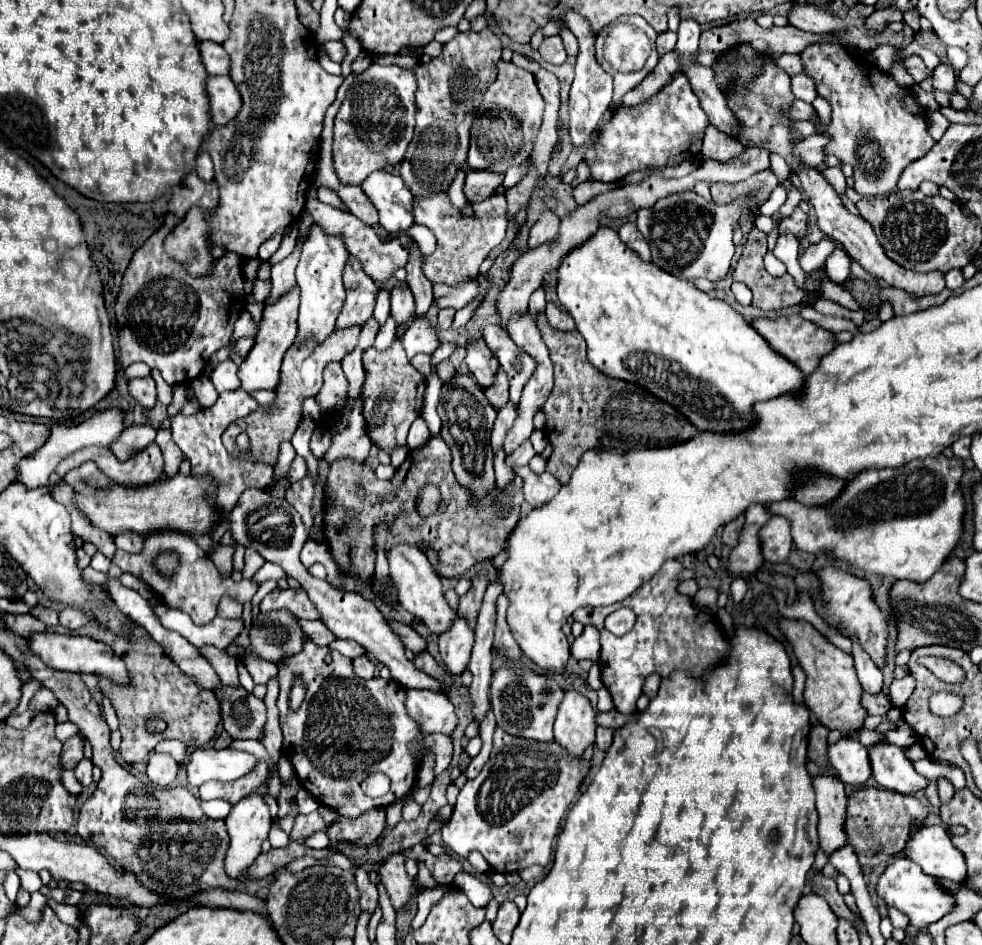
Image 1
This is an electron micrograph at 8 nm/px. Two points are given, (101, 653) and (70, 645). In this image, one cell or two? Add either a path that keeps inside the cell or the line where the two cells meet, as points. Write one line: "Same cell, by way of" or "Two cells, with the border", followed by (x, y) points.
Same cell, by way of (88, 657)

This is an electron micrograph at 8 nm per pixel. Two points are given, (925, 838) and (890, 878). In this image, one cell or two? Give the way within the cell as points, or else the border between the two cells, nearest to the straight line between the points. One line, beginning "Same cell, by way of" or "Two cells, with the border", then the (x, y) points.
Two cells, with the border (905, 853), (926, 874), (935, 877)

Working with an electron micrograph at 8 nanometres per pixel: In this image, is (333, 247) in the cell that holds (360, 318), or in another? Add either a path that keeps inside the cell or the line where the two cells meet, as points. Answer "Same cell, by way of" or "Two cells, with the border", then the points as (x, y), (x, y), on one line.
Two cells, with the border (335, 329), (336, 320), (342, 311), (346, 299), (343, 271), (351, 255)

